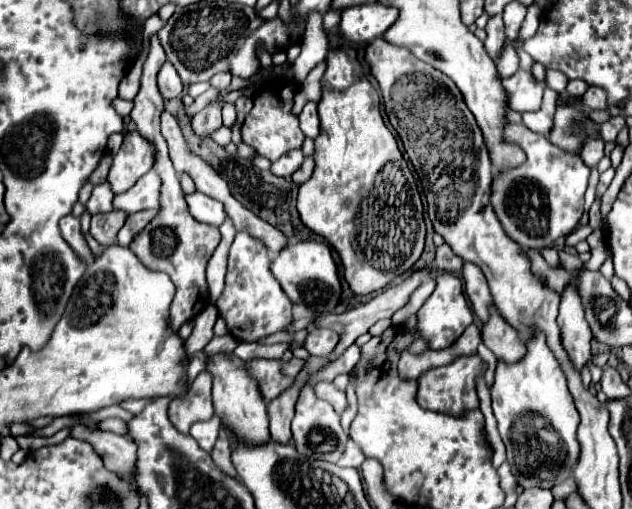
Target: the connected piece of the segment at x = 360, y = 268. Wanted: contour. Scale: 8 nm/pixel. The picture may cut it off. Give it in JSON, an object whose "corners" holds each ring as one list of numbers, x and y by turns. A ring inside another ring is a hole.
{"corners":[[331,52,327,56,327,70,321,84,323,98,317,104,321,118,321,134,319,138,315,138,315,170,311,178,299,186,297,212,301,216,301,222,309,230,323,236,335,248,343,264,343,278,353,290,353,294,367,296,385,288,391,280,395,280,395,276,407,272,423,254,423,204,409,162,401,154,395,136,389,132,381,118,379,94,363,74,355,52]]}

